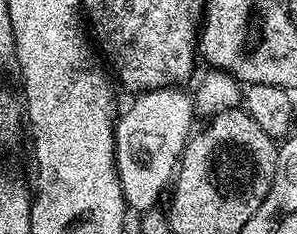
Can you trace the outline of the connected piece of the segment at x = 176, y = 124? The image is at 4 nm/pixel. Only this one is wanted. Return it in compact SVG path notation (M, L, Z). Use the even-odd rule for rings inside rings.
M171 87L168 89L148 89L137 94L138 97L126 110L121 110L120 116L117 118L116 124L114 126L114 158L116 159L116 167L118 168L118 178L122 184L122 191L126 196L127 206L131 210L138 209L137 211L150 211L155 208L154 205L158 201L158 196L162 192L167 192L168 186L173 182L176 176L176 170L178 168L178 162L182 156L182 150L186 148L187 141L190 140L192 136L192 128L190 129L190 124L193 123L194 117L196 118L196 110L194 108L194 102L192 100L191 94L189 92L185 93L185 88L182 87Z

